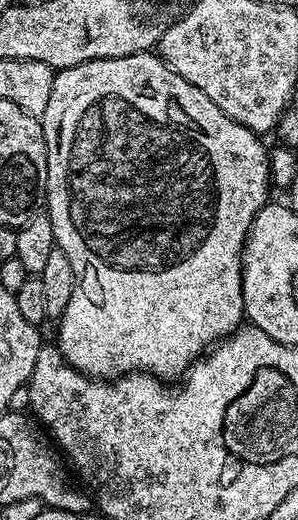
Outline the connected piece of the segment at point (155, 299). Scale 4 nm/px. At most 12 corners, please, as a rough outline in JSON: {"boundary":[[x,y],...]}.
{"boundary":[[151,51],[58,70],[59,353],[182,378],[244,324],[268,147]]}

